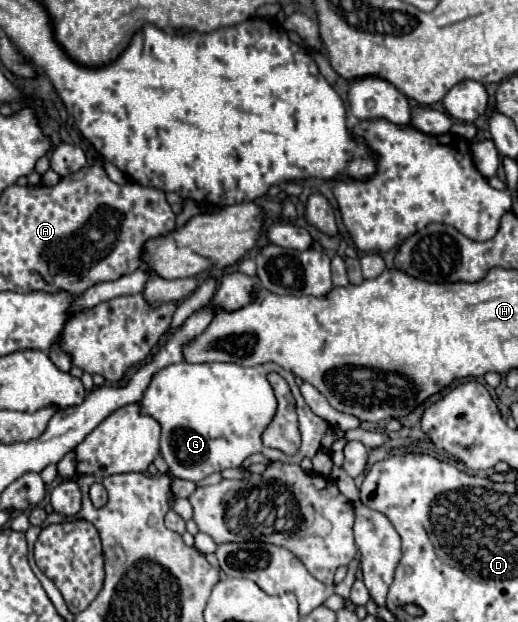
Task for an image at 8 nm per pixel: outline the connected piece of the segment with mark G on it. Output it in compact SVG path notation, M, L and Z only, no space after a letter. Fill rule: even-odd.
M218 362L172 364L152 378L142 398L142 412L156 418L162 426L160 448L172 476L192 482L200 482L202 478L226 468L240 468L240 464L256 452L264 454L270 462L300 464L306 456L312 458L320 450L322 436L330 430L330 424L316 416L304 402L294 382L294 374L278 364L258 364L250 368ZM270 372L278 372L282 378L286 378L296 398L302 430L302 446L296 456L286 456L262 444L262 432L276 414L276 396L268 382Z

